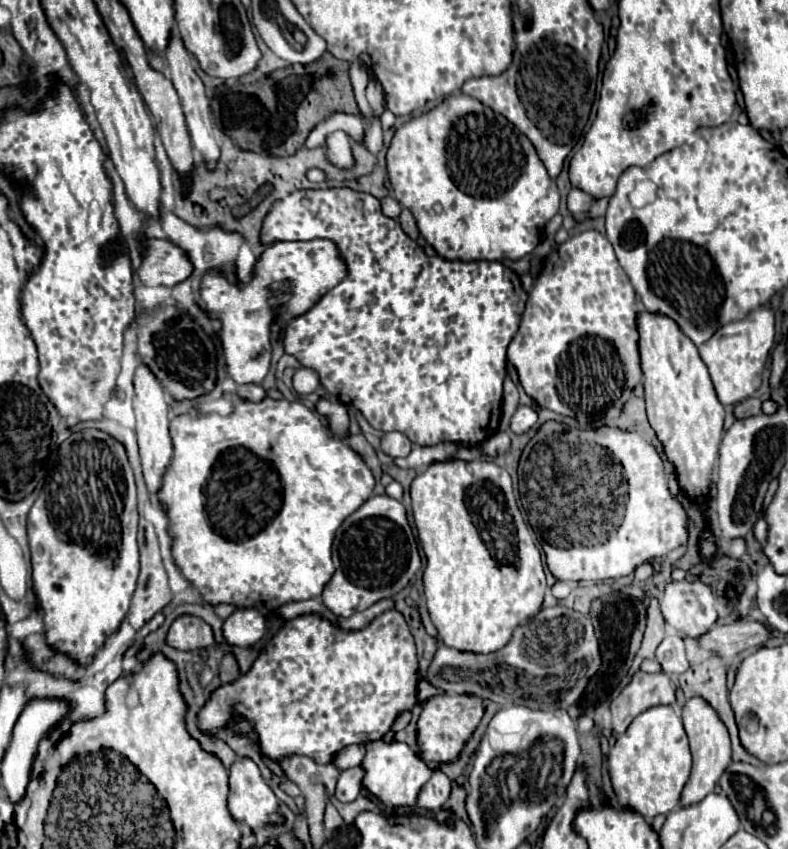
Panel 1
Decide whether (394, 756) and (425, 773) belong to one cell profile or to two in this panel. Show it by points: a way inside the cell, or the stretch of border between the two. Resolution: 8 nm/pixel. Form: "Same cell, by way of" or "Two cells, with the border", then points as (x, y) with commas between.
Same cell, by way of (402, 762)

